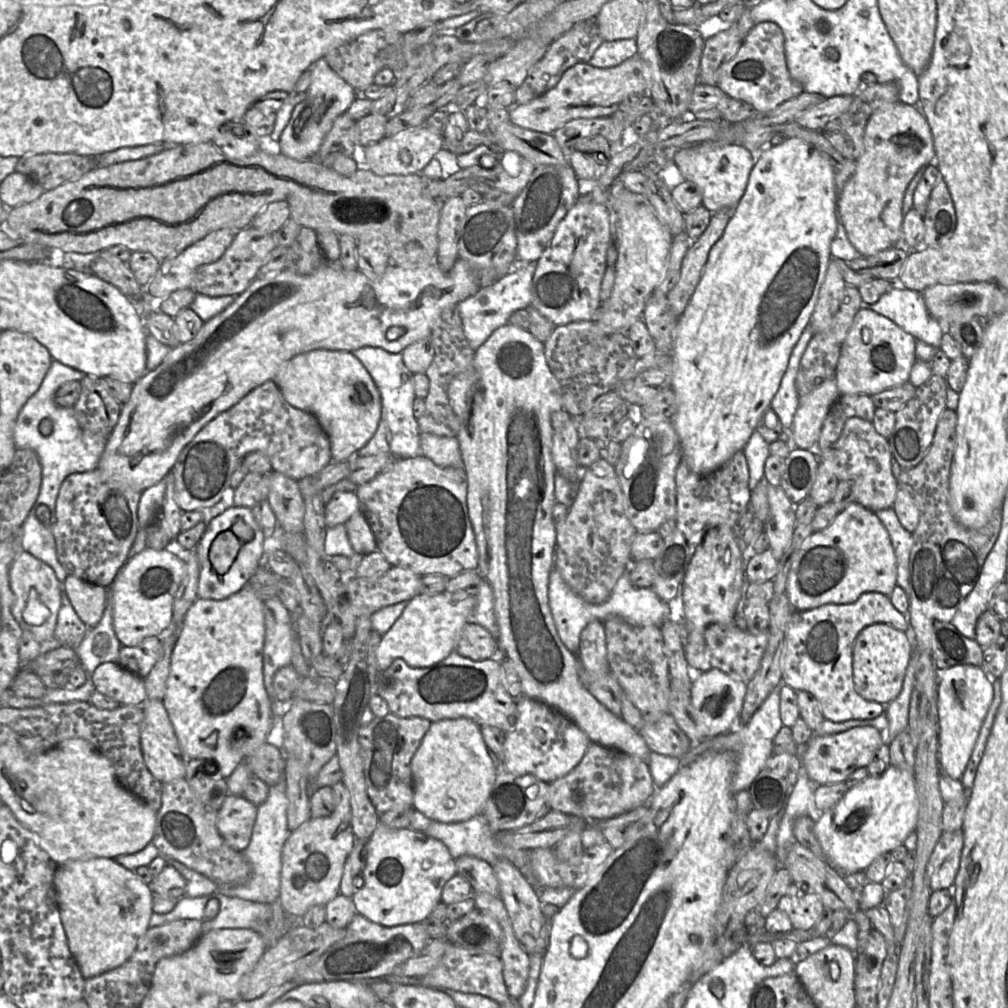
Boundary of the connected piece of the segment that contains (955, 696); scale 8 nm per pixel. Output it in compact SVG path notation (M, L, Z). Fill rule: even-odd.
M956 665L939 673L938 714L940 772L955 780L963 776L983 720L993 700L994 690L990 676L982 666Z

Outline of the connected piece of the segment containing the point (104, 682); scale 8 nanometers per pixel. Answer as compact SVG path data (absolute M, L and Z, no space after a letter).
M105 662L90 674L95 691L120 705L142 705L146 697L144 680L117 663Z

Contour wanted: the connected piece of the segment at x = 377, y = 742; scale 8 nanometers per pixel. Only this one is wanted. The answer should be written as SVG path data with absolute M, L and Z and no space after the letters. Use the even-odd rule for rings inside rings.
M391 712L383 717L374 717L367 724L362 725L358 740L364 762L364 777L367 794L378 814L390 810L405 810L414 808L414 790L411 776L411 759L421 744L421 741L430 727L431 721L422 717L399 717Z

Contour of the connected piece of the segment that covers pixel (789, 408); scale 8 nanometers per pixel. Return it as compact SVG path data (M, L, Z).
M809 325L801 333L799 340L792 349L779 388L770 403L770 407L779 417L783 429L790 429L793 424L799 400L795 381L801 357L813 335L813 331Z

